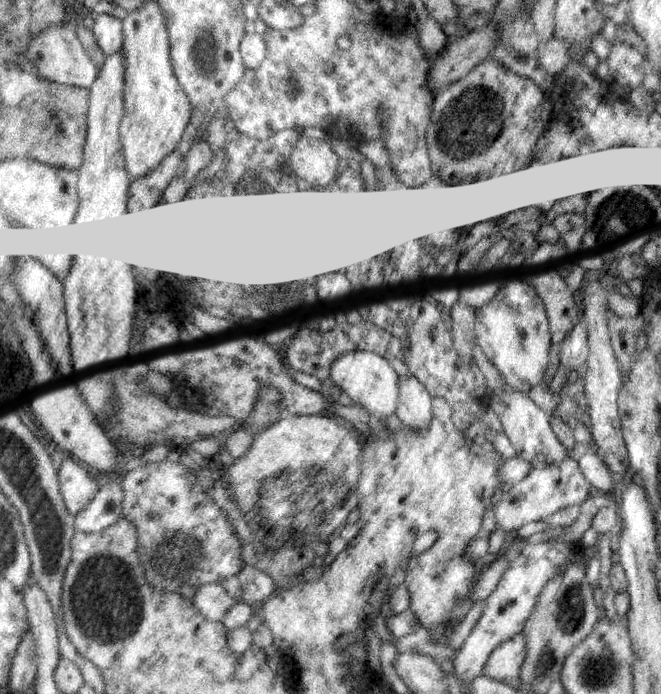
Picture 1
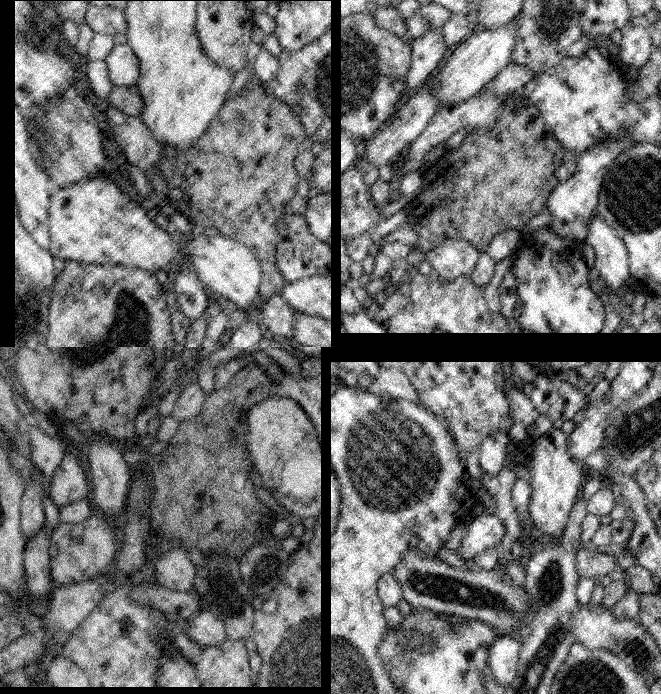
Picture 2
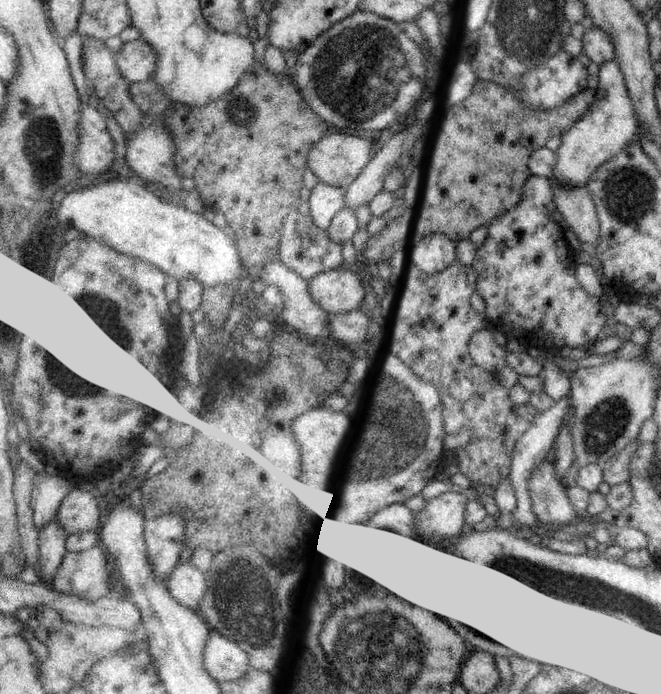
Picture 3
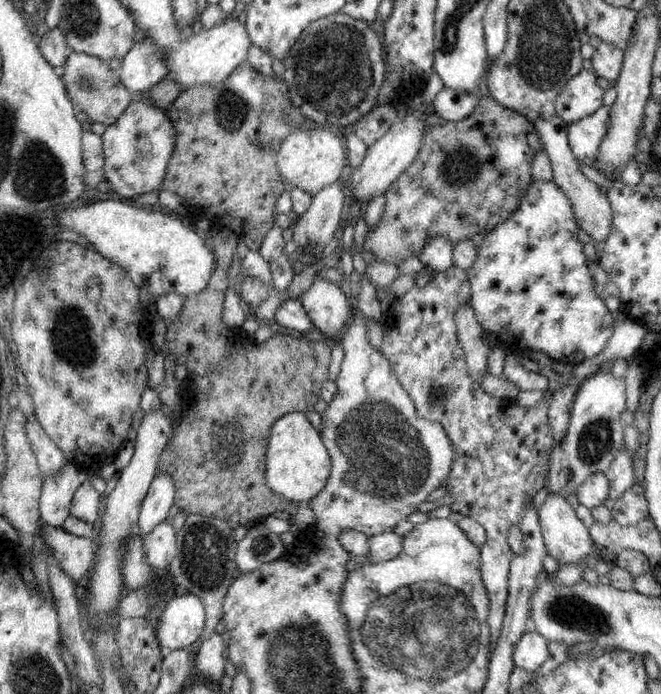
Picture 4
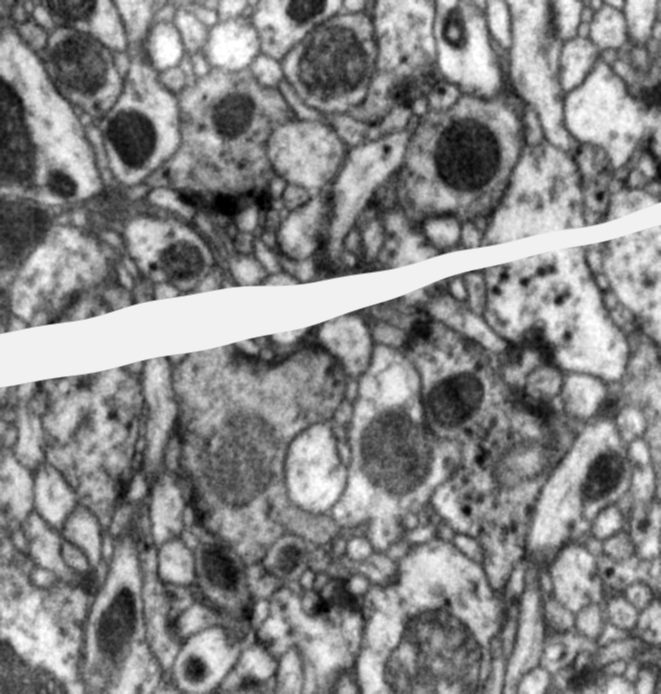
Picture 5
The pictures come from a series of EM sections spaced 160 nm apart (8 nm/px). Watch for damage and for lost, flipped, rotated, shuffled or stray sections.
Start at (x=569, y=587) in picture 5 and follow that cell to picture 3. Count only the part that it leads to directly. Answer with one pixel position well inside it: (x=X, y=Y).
(x=550, y=505)

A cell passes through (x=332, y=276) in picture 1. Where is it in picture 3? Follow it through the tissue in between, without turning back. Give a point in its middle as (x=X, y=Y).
(x=325, y=202)

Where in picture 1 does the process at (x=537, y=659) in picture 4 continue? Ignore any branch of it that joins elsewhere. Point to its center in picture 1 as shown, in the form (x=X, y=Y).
(x=503, y=662)

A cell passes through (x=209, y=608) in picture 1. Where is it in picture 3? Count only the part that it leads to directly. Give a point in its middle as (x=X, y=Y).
(x=188, y=586)

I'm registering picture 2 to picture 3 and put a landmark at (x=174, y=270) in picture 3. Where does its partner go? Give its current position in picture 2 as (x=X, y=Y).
(x=171, y=286)

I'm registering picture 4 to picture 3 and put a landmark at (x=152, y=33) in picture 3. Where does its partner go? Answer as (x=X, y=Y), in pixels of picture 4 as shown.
(x=143, y=41)

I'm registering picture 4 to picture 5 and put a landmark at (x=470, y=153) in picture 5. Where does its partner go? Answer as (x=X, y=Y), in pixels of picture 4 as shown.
(x=468, y=167)

